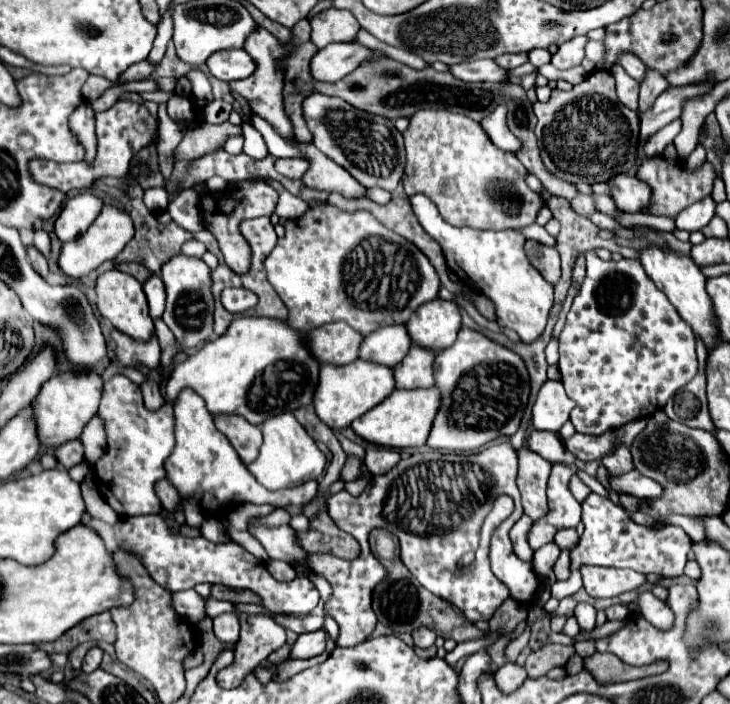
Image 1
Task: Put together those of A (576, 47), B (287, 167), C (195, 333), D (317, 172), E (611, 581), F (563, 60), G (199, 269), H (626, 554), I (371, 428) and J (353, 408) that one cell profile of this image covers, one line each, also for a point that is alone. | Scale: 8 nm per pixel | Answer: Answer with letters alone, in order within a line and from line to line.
A F
B
C G
D
E
H
I
J

